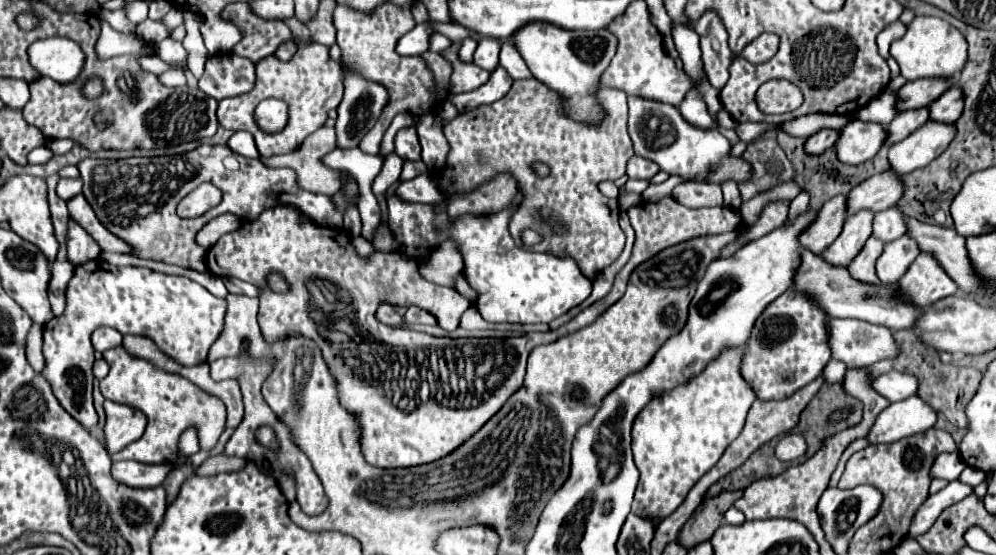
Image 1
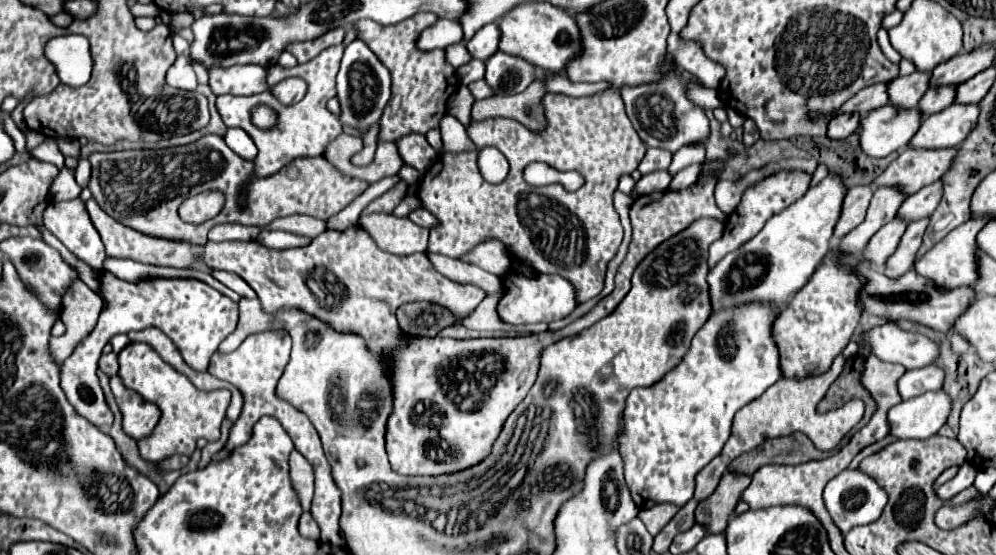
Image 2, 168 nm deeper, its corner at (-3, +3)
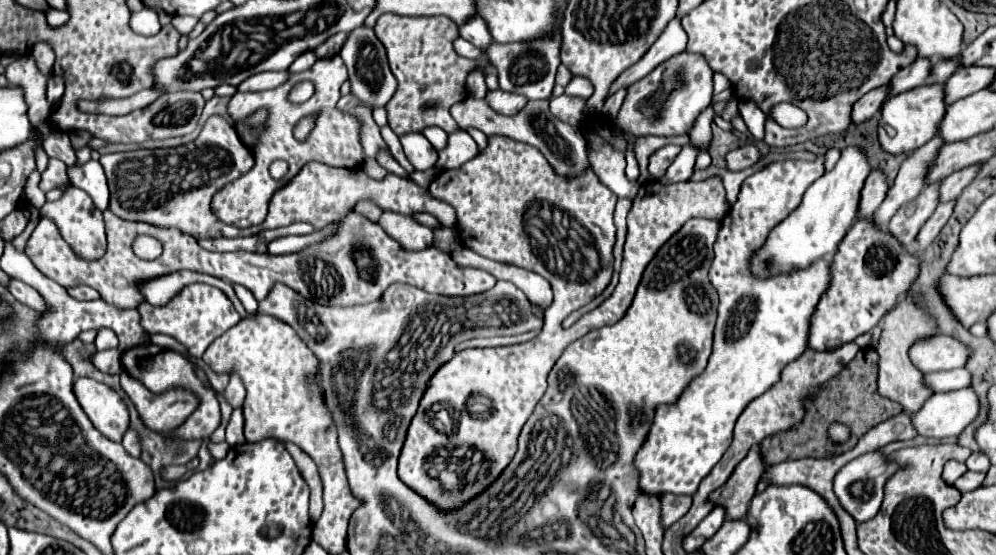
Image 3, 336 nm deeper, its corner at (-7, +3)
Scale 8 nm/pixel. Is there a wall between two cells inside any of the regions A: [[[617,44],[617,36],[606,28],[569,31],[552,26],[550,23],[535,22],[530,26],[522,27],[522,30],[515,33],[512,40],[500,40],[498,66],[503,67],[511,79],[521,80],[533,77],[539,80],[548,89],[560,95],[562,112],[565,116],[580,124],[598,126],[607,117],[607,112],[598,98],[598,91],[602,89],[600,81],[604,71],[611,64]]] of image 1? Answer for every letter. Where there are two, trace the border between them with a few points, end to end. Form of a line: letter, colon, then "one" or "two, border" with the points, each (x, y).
A: two, border (512, 40), (522, 58), (532, 76)

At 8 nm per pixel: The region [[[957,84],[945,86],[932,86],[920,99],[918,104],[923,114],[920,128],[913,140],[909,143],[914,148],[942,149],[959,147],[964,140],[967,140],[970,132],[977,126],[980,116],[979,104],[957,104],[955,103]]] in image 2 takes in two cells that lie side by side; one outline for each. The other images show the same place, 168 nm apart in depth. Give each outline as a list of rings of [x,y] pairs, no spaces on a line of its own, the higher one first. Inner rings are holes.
[[[957,84],[929,87],[918,104],[922,114],[929,116],[929,114],[949,108],[951,104],[955,103],[957,89]]]
[[[957,103],[935,114],[923,115],[920,128],[909,145],[924,149],[959,147],[974,131],[979,116],[979,104]]]

